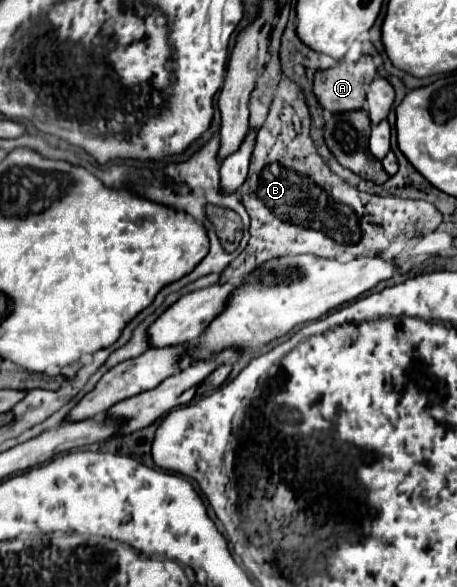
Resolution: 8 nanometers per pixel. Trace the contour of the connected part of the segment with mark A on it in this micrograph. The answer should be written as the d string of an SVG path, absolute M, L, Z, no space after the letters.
M361 56L357 62L341 60L329 70L315 72L315 94L329 112L359 110L365 102L365 84L375 76L371 56Z

